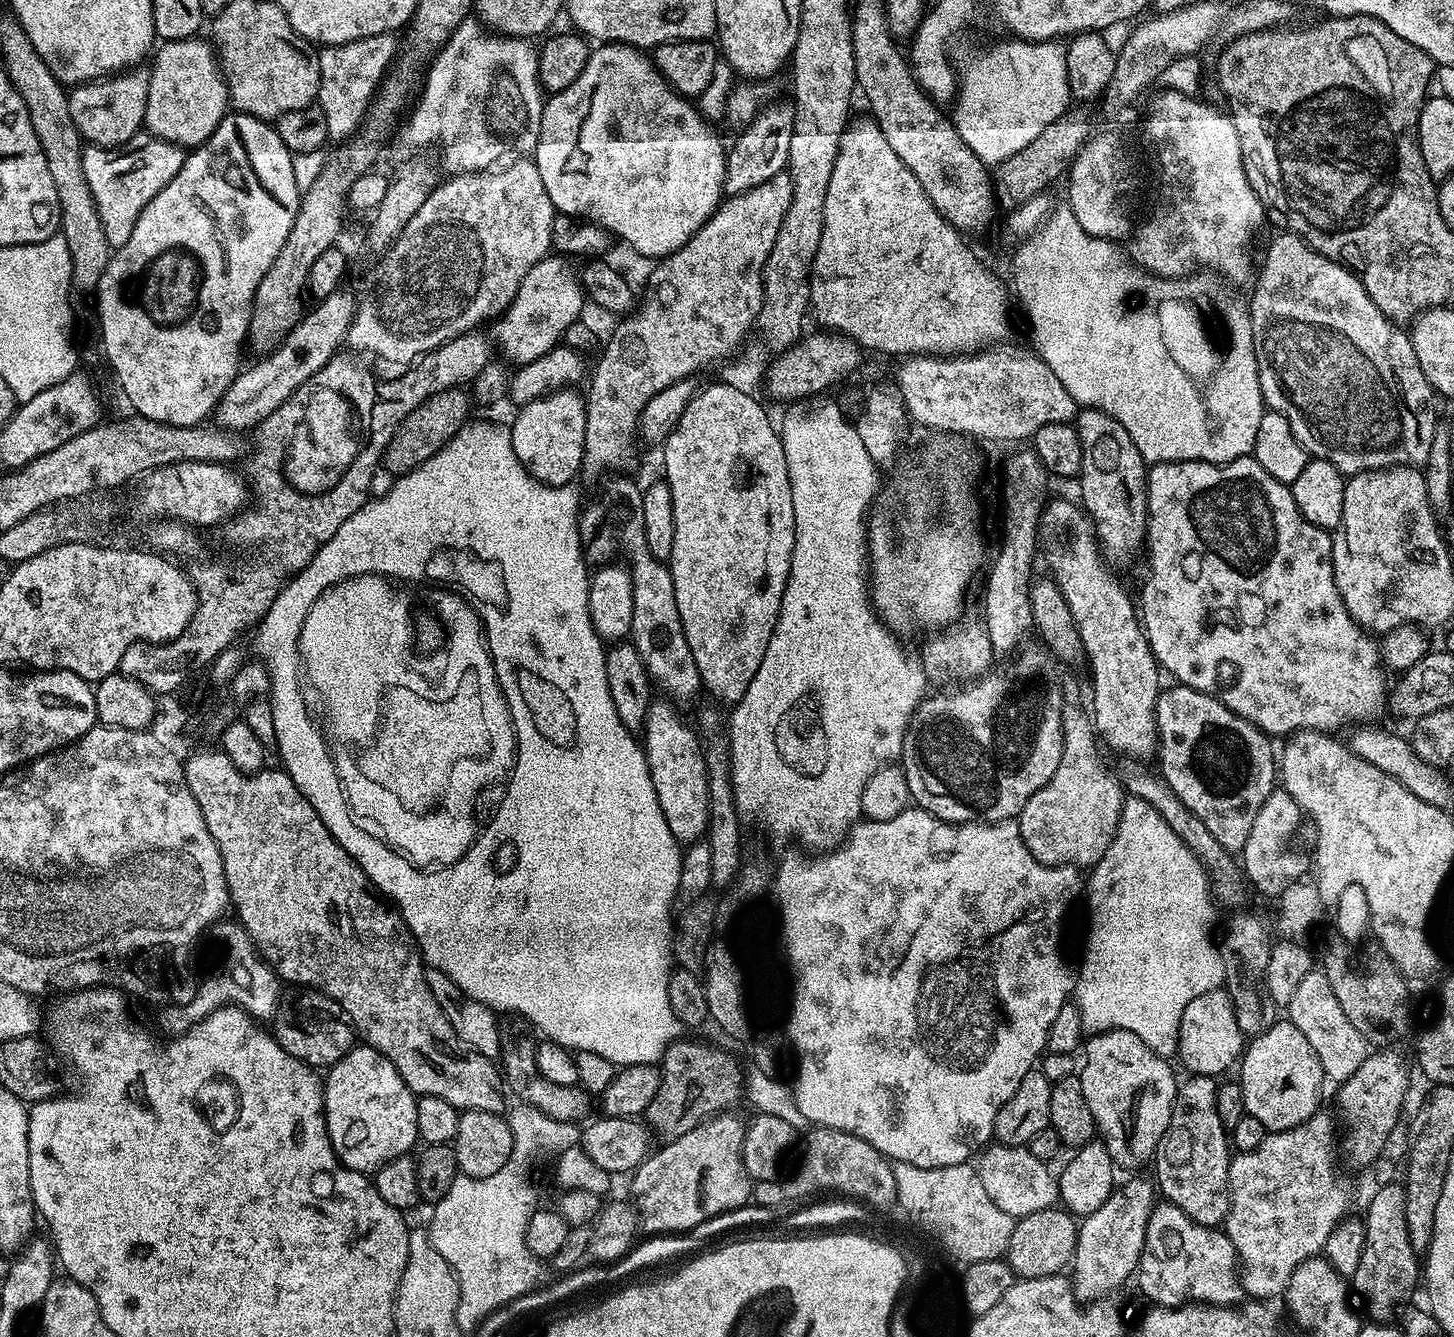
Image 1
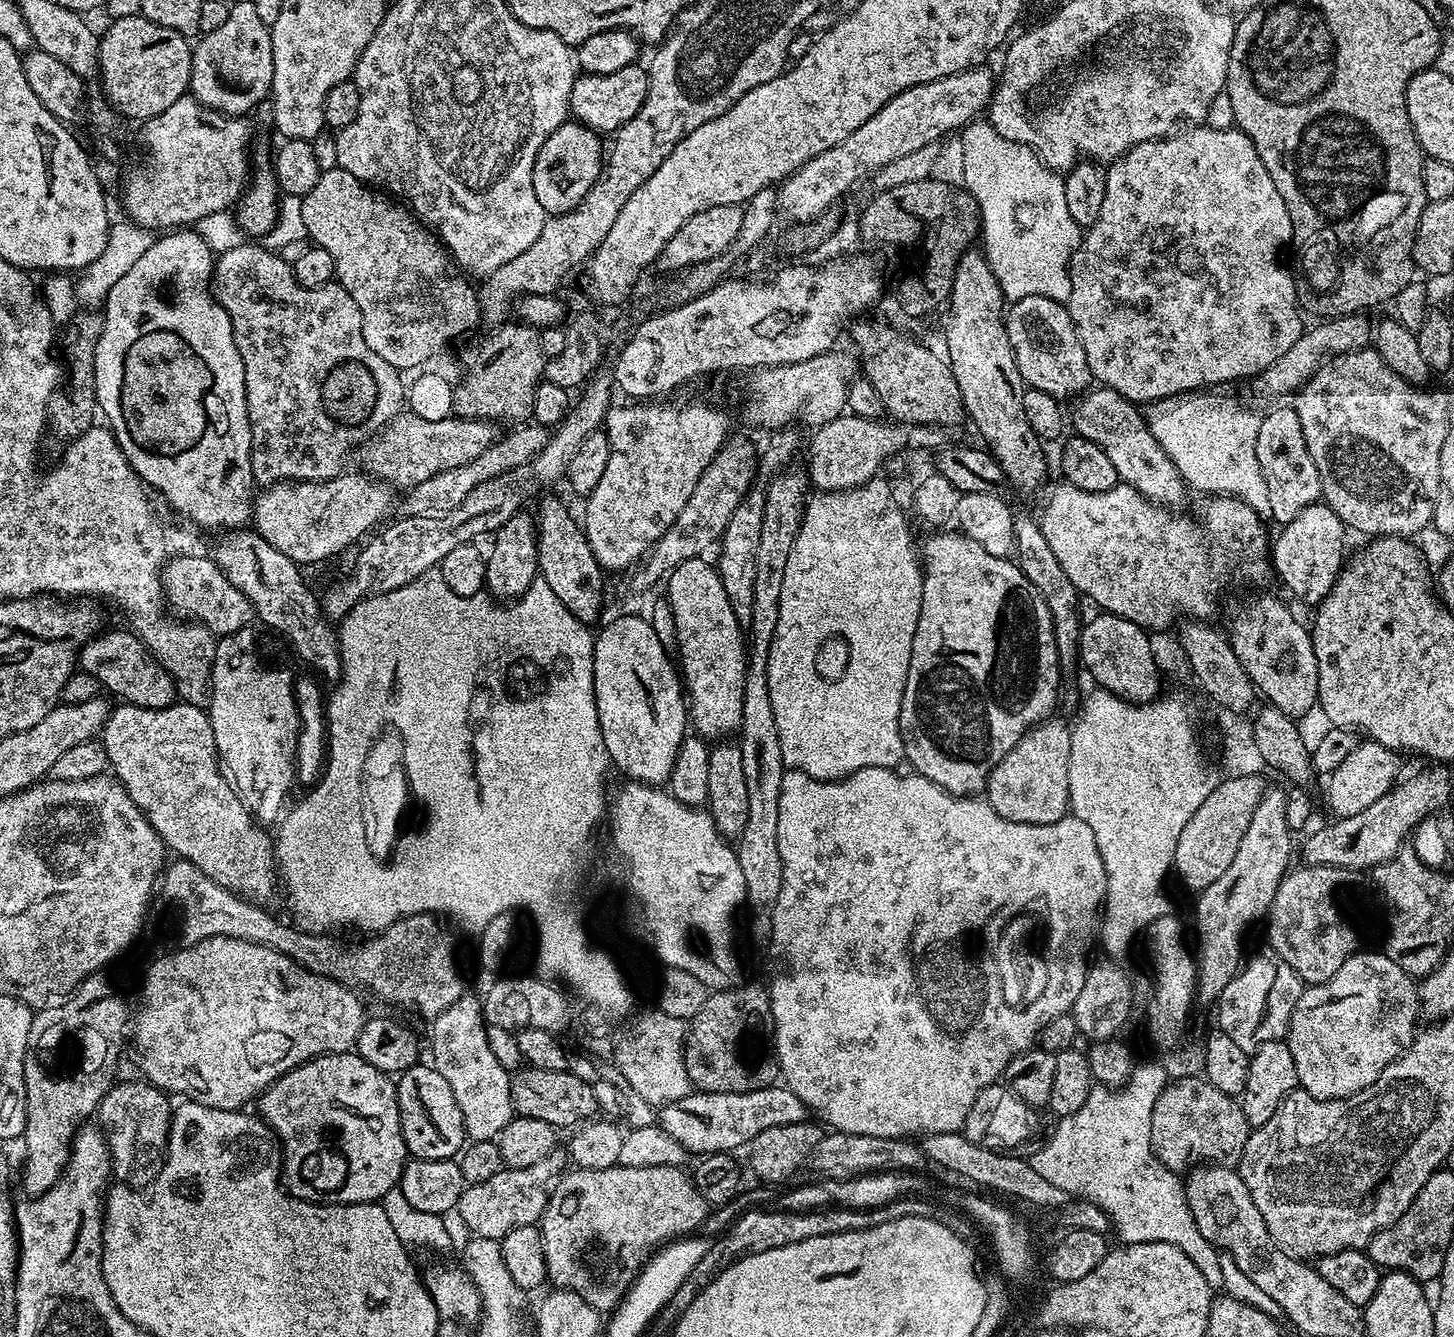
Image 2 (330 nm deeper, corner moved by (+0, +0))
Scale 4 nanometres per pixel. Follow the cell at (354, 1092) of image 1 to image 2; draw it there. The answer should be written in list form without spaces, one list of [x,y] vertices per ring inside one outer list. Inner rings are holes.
[[[349,1050],[335,1054],[315,1056],[313,1060],[307,1060],[305,1064],[299,1064],[297,1068],[286,1073],[280,1081],[268,1085],[259,1097],[259,1104],[259,1115],[264,1123],[272,1129],[282,1145],[282,1183],[291,1196],[314,1203],[319,1203],[320,1198],[326,1198],[327,1203],[330,1204],[371,1204],[377,1198],[383,1198],[391,1188],[399,1185],[400,1175],[406,1161],[409,1159],[409,1155],[408,1147],[405,1146],[404,1139],[400,1133],[396,1085],[389,1073],[370,1066],[370,1062],[366,1062],[363,1058],[357,1056],[355,1051]]]

